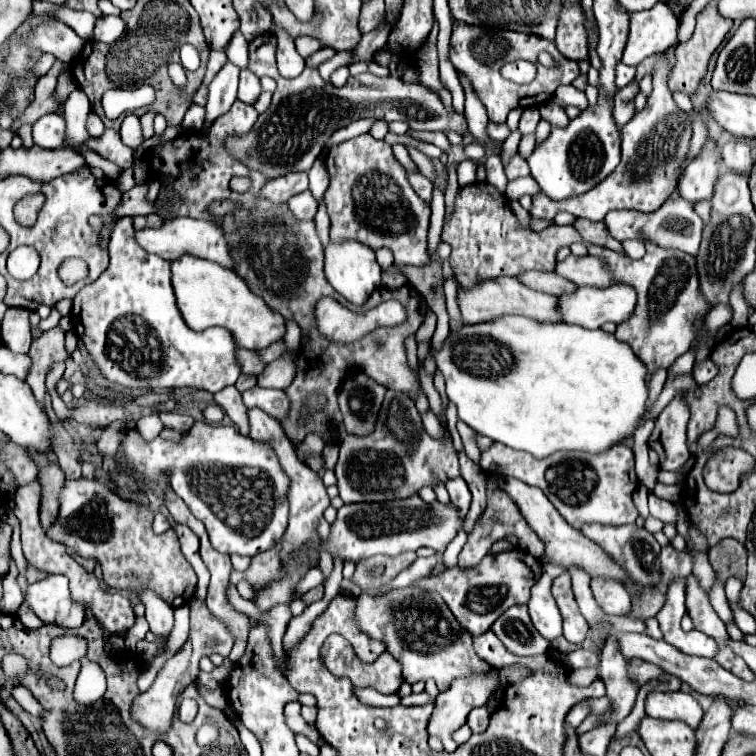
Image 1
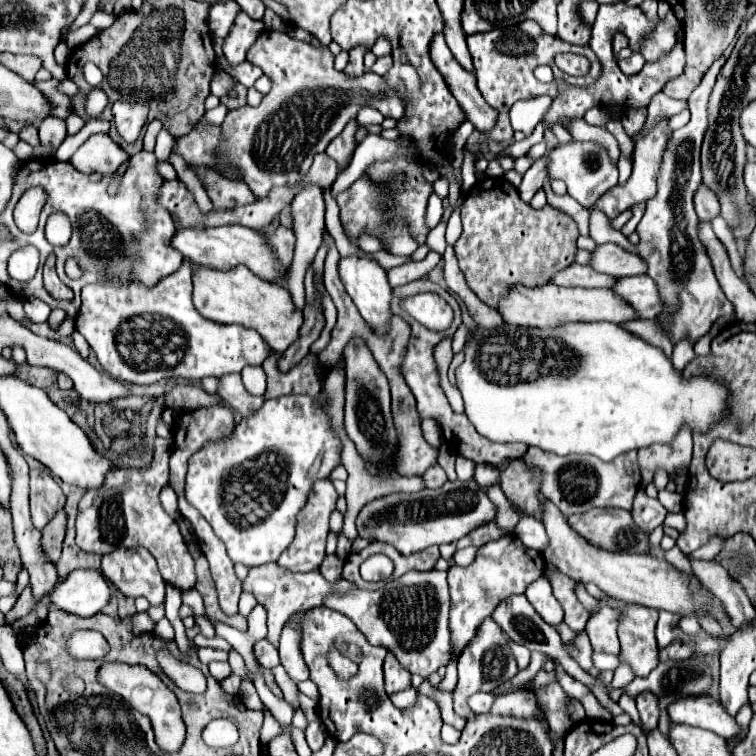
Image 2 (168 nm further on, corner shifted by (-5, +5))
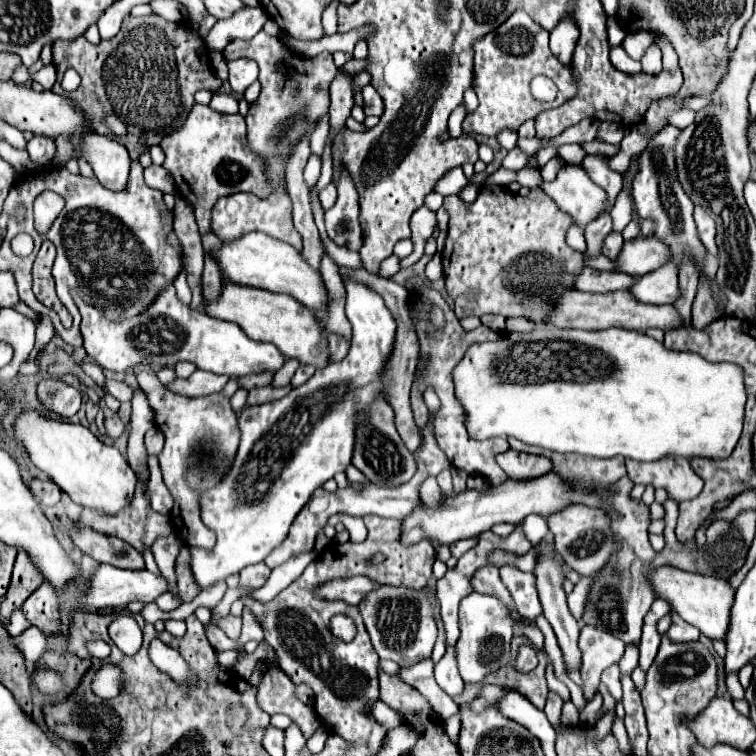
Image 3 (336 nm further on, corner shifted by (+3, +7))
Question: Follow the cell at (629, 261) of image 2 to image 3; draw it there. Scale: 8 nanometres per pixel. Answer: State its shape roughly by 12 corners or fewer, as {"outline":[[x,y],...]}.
{"outline":[[656,235],[624,243],[618,271],[640,277],[670,259],[672,249]]}

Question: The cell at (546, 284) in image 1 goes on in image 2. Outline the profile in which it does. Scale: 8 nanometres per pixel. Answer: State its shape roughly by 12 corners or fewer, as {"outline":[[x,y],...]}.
{"outline":[[568,265],[552,275],[554,285],[610,287],[616,279],[588,265]]}

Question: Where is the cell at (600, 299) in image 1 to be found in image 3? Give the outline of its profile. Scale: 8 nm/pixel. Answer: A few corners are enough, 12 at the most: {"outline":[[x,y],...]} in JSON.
{"outline":[[674,263],[642,275],[636,299],[666,305],[680,299]]}

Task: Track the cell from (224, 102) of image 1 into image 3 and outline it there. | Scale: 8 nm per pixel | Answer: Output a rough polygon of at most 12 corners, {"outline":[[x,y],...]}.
{"outline":[[246,7],[216,21],[204,41],[222,51],[234,39],[252,39],[270,17]]}

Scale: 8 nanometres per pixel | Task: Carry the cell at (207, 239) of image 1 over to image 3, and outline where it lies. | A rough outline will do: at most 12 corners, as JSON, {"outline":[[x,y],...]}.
{"outline":[[266,233],[216,251],[238,285],[328,309],[328,289],[300,251]]}

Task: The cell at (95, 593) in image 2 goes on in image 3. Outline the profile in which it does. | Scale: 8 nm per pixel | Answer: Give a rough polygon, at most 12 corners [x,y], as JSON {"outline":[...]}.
{"outline":[[98,565],[88,607],[152,603],[170,591],[162,575]]}

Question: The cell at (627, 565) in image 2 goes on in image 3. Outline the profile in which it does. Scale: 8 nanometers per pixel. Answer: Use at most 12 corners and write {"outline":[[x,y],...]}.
{"outline":[[664,565],[656,597],[706,637],[724,641],[728,581]]}

